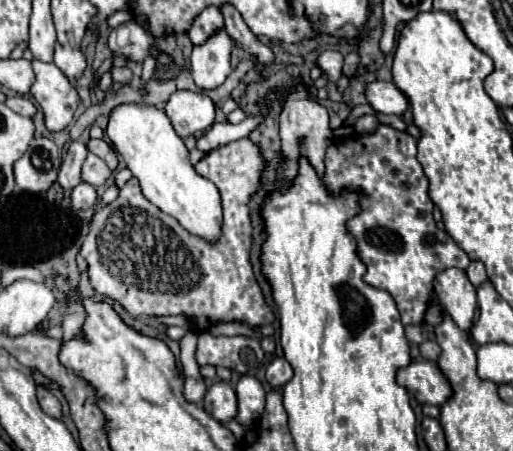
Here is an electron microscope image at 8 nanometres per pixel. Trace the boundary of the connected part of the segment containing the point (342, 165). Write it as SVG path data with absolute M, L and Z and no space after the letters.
M380 125L370 135L334 139L326 151L324 185L332 197L340 197L346 189L360 199L360 213L348 219L348 231L366 265L364 281L394 297L404 325L422 323L436 273L448 267L466 269L470 259L434 223L428 179L416 159L416 139L388 125Z

